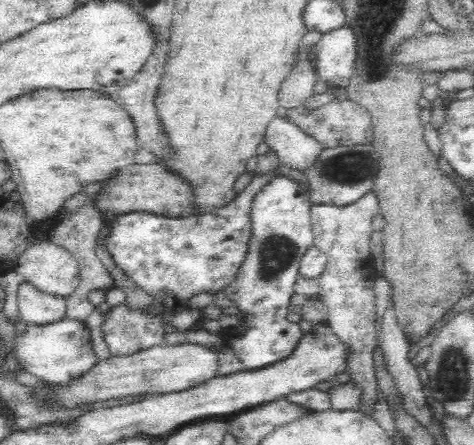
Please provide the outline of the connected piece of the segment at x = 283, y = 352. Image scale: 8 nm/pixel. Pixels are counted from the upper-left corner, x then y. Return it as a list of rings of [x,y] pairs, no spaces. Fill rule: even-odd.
[[[277,173],[250,201],[248,246],[232,278],[220,290],[236,306],[240,316],[240,322],[226,327],[220,336],[240,360],[242,371],[274,366],[290,358],[303,343],[305,332],[299,323],[288,320],[288,306],[299,279],[302,258],[314,245],[311,206],[299,183]]]

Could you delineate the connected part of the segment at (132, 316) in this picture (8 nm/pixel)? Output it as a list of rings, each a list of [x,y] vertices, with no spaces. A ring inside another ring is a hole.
[[[126,305],[113,307],[106,314],[106,343],[111,354],[128,354],[163,341],[164,322],[144,313],[142,309],[130,310]]]

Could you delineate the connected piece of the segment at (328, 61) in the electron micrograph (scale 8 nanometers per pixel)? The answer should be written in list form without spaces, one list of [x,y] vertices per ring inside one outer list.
[[[346,23],[324,32],[314,47],[318,55],[318,78],[326,84],[338,83],[346,88],[358,58],[357,47],[355,31]]]

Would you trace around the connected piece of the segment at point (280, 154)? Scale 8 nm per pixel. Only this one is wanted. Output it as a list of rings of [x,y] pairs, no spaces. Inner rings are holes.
[[[284,116],[272,117],[268,121],[263,143],[278,157],[279,162],[298,170],[312,164],[322,149],[311,136],[304,134],[299,126]]]

